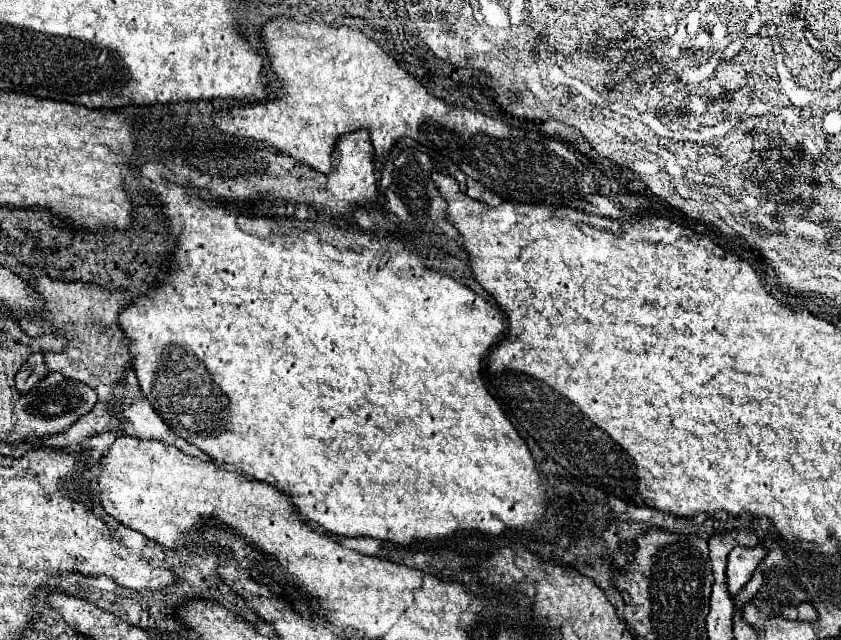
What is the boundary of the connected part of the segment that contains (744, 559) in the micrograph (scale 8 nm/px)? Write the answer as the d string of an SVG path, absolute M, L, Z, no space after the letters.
M762 545L758 547L736 547L728 555L728 569L726 569L726 583L730 597L736 597L738 591L750 581L754 569L760 565L760 561L766 557L766 549Z

